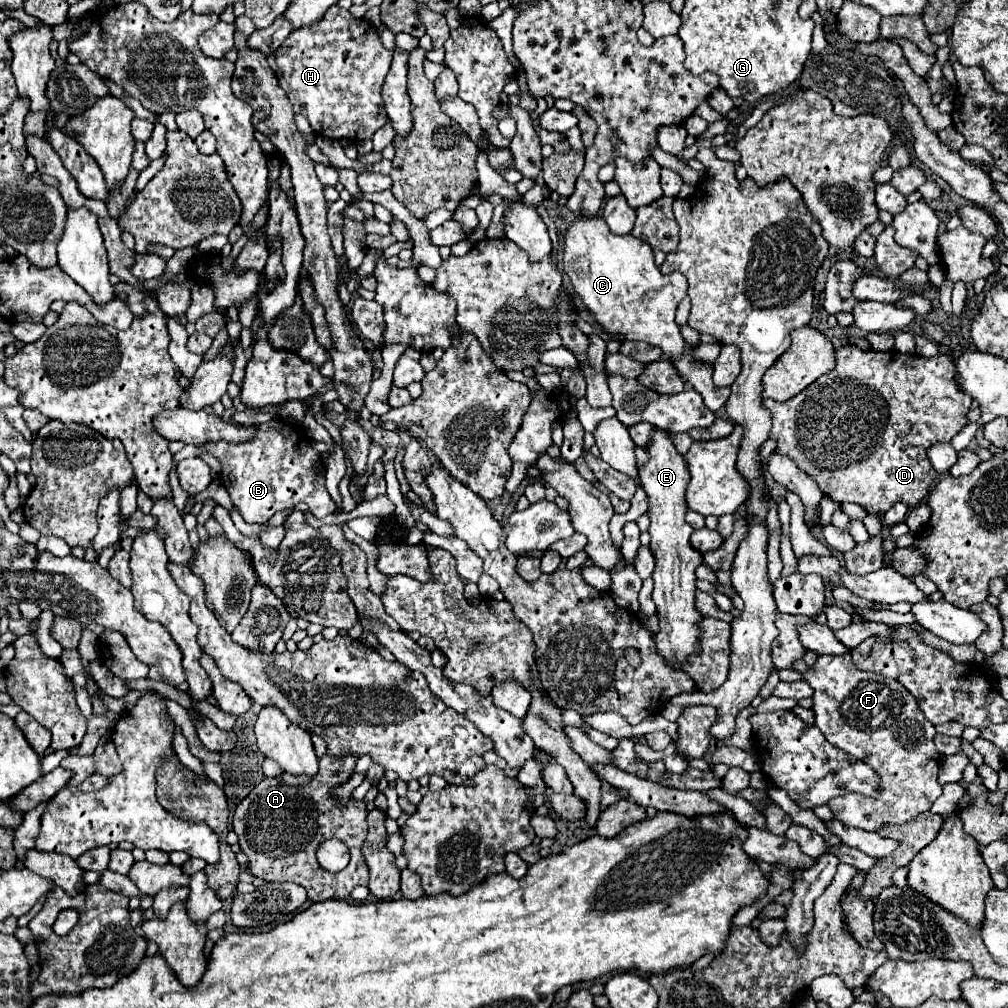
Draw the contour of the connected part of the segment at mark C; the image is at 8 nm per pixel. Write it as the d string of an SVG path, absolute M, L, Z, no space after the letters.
M579 217L565 235L563 269L575 293L611 337L655 345L667 359L685 353L687 343L675 323L675 311L687 295L687 279L677 271L663 275L647 243L633 235L613 235L601 217Z

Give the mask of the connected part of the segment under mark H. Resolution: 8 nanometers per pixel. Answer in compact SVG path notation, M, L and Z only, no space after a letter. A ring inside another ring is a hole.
M333 5L317 25L293 31L267 61L285 89L293 111L305 115L317 135L363 141L371 139L387 123L381 85L391 57L393 51L383 47L375 27Z

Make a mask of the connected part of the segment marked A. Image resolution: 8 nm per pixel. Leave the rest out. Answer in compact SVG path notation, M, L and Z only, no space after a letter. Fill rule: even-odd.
M323 757L319 761L319 773L315 777L289 775L263 779L239 805L233 817L233 831L239 835L239 847L249 857L249 871L253 877L265 881L289 881L307 889L311 901L327 899L349 899L357 885L367 885L369 873L363 861L361 845L367 837L367 811L363 801L353 801L339 805L329 789L345 783L355 767L355 757L331 759ZM327 839L339 839L347 845L351 853L349 865L339 873L325 871L315 851Z

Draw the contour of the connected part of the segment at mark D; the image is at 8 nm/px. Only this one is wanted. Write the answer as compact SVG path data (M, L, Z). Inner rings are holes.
M851 343L843 345L843 347L837 349L837 365L835 365L835 369L831 373L825 373L815 383L811 383L807 389L803 389L801 393L797 393L795 397L787 399L783 403L763 399L763 407L773 417L769 439L777 441L775 453L791 457L803 473L807 473L809 477L815 479L821 493L831 497L837 503L857 503L857 505L865 507L867 513L871 513L871 515L883 515L895 503L903 503L909 509L913 509L913 507L923 503L923 499L931 493L931 489L937 483L937 471L931 467L931 461L927 461L927 449L931 445L935 445L935 443L951 441L953 435L957 435L967 425L967 411L971 409L973 399L967 397L965 393L959 393L953 375L955 375L955 367L953 367L953 363L951 363L951 359L947 355L937 355L937 357L927 359L927 357L919 357L919 355L905 355L905 353L899 353L895 349L891 349L891 351L875 351L875 349L863 351L863 349L859 349L857 345L851 345Z

